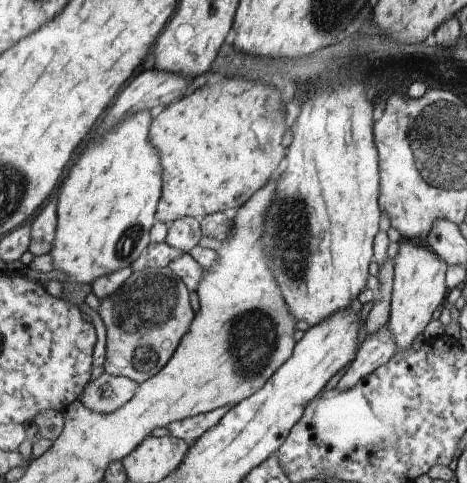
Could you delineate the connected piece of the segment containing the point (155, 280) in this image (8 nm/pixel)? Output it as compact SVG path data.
M169 267L135 270L117 292L100 300L98 313L107 331L105 371L127 376L138 384L152 378L171 361L196 319L188 286Z

